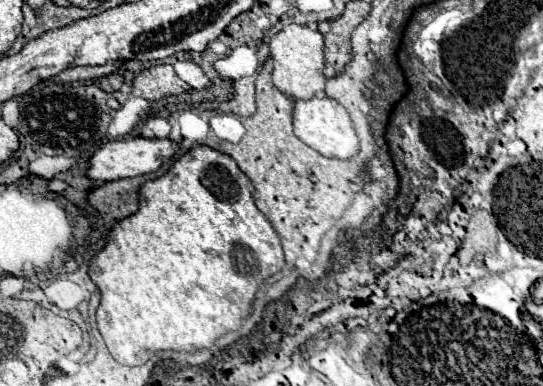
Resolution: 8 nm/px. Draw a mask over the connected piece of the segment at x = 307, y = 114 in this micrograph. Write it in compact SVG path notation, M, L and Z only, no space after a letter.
M312 98L312 100L296 100L294 102L294 132L300 140L304 140L310 148L320 152L326 158L338 158L338 160L350 160L358 156L360 142L354 130L354 124L350 120L350 114L344 106L340 106L336 100L330 98Z

